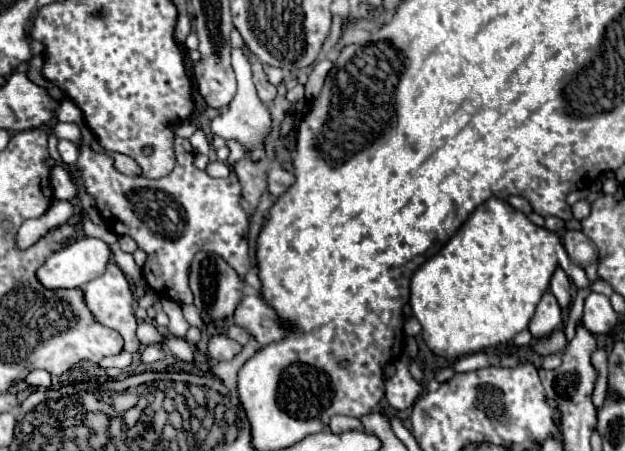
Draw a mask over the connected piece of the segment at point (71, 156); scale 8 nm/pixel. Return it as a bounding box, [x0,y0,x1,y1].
[57,140,77,162]

